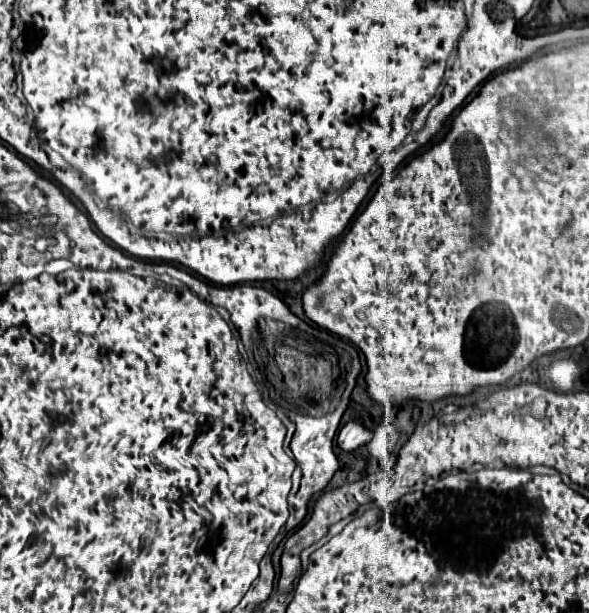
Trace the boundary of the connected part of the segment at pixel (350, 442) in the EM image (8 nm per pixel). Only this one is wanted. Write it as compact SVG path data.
M349 421L345 427L341 427L341 431L339 431L339 435L337 435L337 447L339 447L341 451L345 451L345 453L351 453L351 451L355 451L357 447L361 447L361 445L369 442L372 436L372 431L363 427L363 425Z

